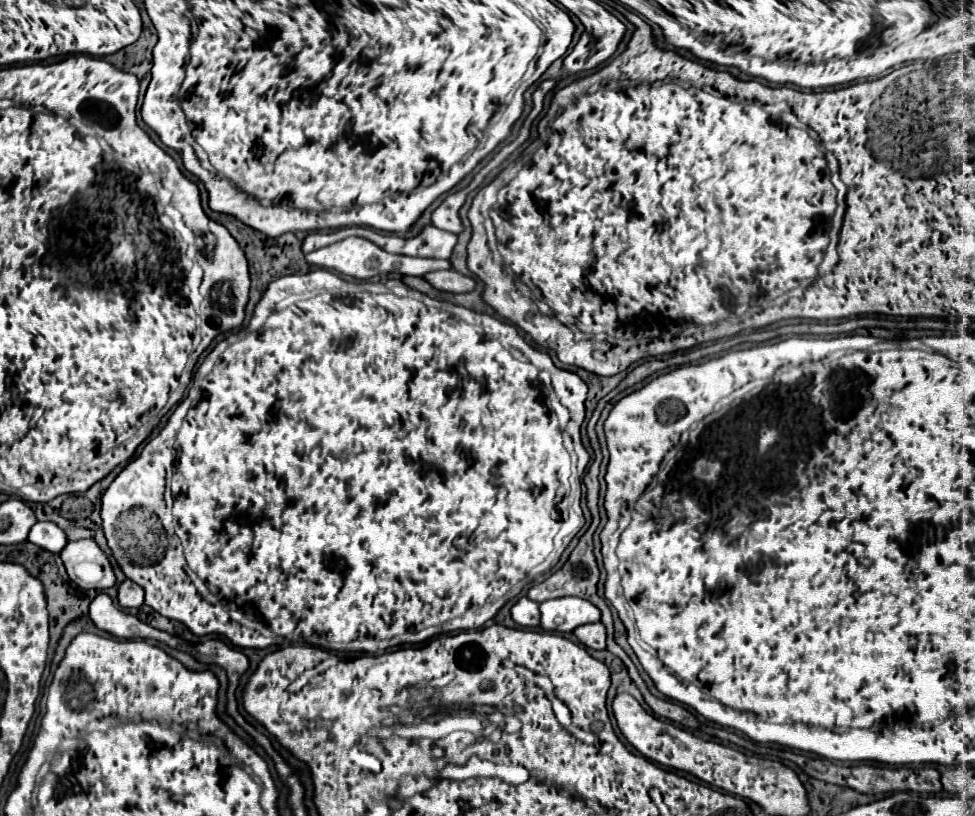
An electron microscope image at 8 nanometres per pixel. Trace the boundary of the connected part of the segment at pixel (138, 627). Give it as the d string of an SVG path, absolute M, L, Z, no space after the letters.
M98 594L92 604L90 604L90 620L94 622L94 626L98 630L104 630L116 638L124 638L124 640L160 640L164 644L168 644L168 634L160 632L144 622L140 622L136 616L122 612L120 608L116 608L110 600L110 596L106 594Z

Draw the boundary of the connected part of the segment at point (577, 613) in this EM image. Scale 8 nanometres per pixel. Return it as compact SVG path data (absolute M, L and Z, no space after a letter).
M554 598L540 604L540 626L548 632L572 632L586 622L598 622L600 610L582 598Z

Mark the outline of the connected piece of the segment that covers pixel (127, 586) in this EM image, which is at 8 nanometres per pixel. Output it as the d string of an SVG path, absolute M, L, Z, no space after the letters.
M124 580L118 586L118 604L122 608L140 608L144 602L144 592L132 580Z

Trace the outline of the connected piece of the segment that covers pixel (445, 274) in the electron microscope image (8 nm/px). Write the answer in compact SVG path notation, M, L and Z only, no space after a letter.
M454 268L450 270L438 270L438 272L430 272L424 276L434 288L444 290L444 292L452 292L452 294L460 294L460 292L470 292L474 288L474 278L456 272Z

